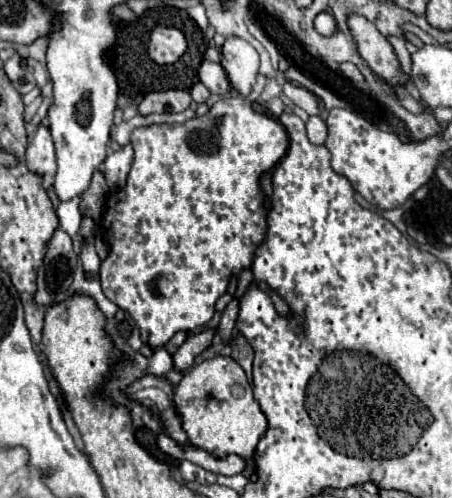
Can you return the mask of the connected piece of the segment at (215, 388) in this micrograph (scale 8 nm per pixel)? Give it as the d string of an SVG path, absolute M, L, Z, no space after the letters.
M215 356L195 364L175 386L173 406L181 418L181 428L189 436L189 444L217 458L237 454L253 456L259 438L265 434L267 418L253 398L245 370L229 356Z

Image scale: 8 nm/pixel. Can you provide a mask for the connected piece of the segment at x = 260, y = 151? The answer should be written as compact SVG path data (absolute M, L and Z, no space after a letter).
M227 36L225 44L221 48L221 66L229 74L233 90L239 92L239 98L219 100L205 116L197 116L193 120L187 120L185 124L175 124L175 126L167 126L167 124L157 126L155 124L155 126L149 126L149 128L137 128L131 134L131 144L133 144L133 150L135 150L135 158L133 158L133 166L131 166L127 184L125 184L123 192L119 192L119 195L116 195L119 196L116 197L116 200L119 201L112 201L112 206L110 206L110 201L106 201L103 222L99 226L101 236L105 238L105 242L109 242L109 256L103 260L101 272L99 272L103 292L105 292L105 296L109 296L109 300L113 300L119 308L123 308L135 320L135 324L139 328L139 334L141 334L141 340L147 346L151 346L153 350L165 346L169 342L169 338L173 338L173 334L179 332L179 330L181 332L191 332L191 330L197 330L199 326L207 324L215 314L217 298L227 292L231 276L237 276L243 268L251 266L255 248L263 242L265 230L267 230L267 222L265 222L267 208L263 206L263 190L259 186L259 178L265 172L269 172L281 160L281 156L285 156L287 146L289 146L289 138L287 138L287 132L281 126L281 122L275 120L275 118L269 118L265 114L255 112L251 108L251 104L243 98L243 96L247 96L251 92L251 88L255 84L255 76L257 76L257 70L259 70L259 54L257 54L257 50L243 38Z

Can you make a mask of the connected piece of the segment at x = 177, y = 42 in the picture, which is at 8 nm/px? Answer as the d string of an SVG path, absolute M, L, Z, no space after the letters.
M157 26L149 38L149 56L157 64L173 64L179 60L179 54L185 54L187 42L177 28Z

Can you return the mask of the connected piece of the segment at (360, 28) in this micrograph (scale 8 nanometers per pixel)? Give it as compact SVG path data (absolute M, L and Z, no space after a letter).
M349 14L347 24L349 24L351 36L357 44L359 56L371 66L371 70L385 82L403 84L407 80L407 76L401 72L397 56L395 56L389 40L367 18L363 18L359 14Z

